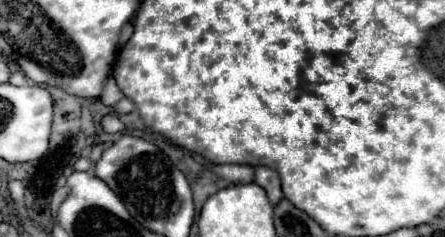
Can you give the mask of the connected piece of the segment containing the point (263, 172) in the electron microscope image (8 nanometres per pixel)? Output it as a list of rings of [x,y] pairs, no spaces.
[[[255,166],[255,178],[253,178],[253,182],[257,182],[261,188],[265,188],[265,192],[267,192],[271,204],[277,204],[277,200],[283,198],[279,174],[277,174],[273,168]]]

